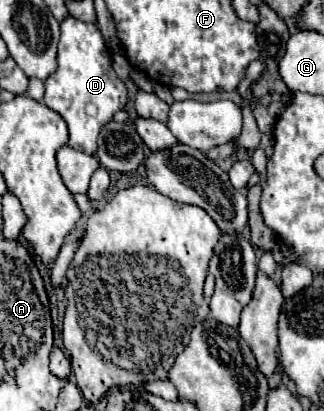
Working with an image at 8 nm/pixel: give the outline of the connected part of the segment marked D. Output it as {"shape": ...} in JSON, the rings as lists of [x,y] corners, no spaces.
{"shape":[[[68,16],[60,22],[60,30],[58,68],[46,78],[46,94],[42,102],[58,112],[68,124],[68,146],[84,154],[94,154],[100,128],[112,120],[114,112],[124,108],[128,90],[112,70],[110,52],[96,24],[80,22]]]}

